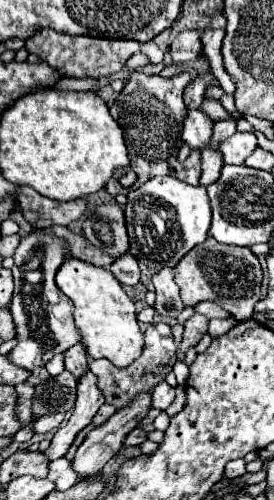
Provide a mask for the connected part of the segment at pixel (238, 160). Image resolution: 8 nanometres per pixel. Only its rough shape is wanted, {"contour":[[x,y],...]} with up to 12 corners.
{"contour":[[234,133],[220,145],[224,163],[242,165],[258,147],[256,135]]}

